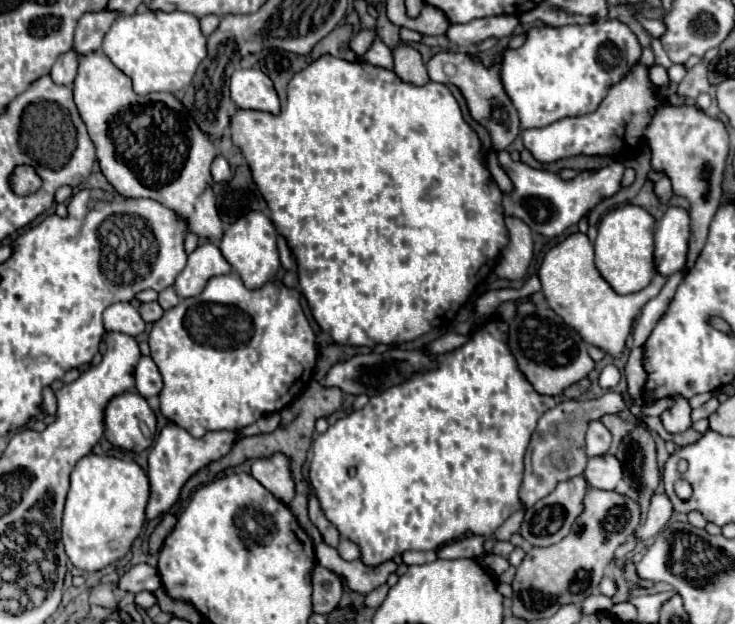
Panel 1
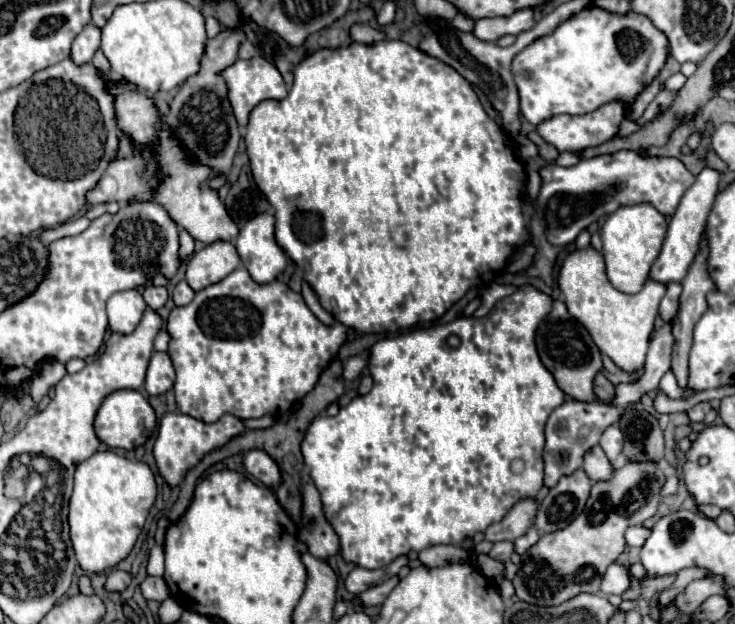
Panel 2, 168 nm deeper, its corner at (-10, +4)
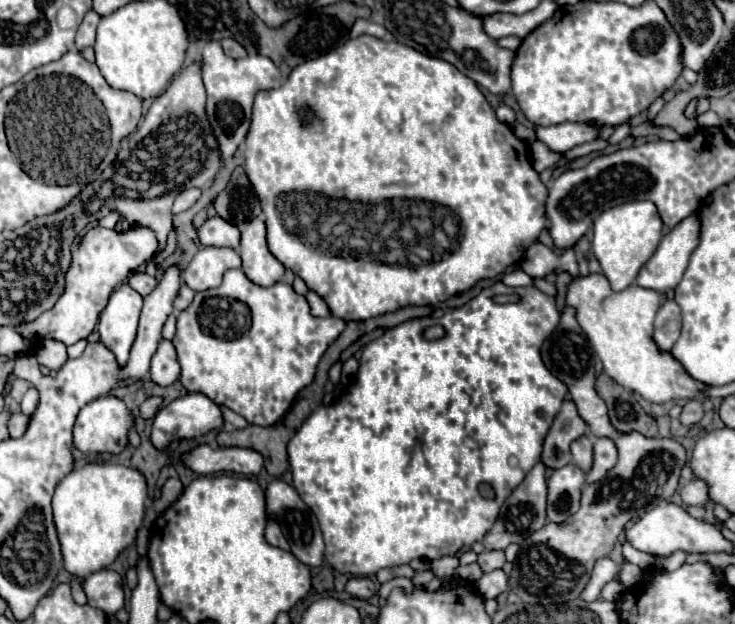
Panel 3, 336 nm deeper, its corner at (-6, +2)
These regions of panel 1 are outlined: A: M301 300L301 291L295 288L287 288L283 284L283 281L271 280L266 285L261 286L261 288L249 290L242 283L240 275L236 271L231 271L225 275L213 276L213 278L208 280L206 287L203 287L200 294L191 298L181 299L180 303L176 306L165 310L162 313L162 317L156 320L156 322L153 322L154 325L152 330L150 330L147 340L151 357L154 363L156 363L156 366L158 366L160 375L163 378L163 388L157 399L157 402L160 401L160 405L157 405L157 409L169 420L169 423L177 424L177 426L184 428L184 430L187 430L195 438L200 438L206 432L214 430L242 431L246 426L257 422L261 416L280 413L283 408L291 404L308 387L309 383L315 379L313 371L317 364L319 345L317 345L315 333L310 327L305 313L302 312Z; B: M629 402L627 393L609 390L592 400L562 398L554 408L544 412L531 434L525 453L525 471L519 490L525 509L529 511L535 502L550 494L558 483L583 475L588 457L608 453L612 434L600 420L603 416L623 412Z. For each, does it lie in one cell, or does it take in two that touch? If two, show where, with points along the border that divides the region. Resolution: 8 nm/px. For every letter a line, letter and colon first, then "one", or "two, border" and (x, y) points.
A: one
B: two, border (599, 420), (593, 420), (588, 425), (584, 436), (584, 450), (588, 456)

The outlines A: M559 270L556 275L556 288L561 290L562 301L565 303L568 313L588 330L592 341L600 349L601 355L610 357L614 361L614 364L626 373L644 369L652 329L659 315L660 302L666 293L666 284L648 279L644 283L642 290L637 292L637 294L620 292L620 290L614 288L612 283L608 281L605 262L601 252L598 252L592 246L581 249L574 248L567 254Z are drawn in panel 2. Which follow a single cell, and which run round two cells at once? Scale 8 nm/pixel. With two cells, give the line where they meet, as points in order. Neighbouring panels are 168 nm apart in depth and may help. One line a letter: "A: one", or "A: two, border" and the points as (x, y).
A: one

